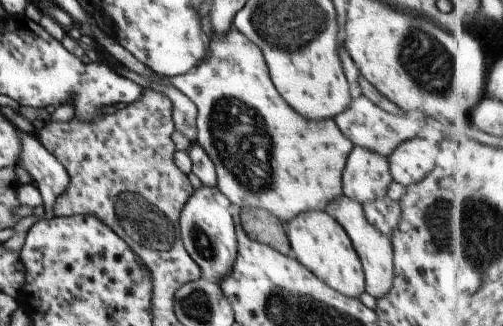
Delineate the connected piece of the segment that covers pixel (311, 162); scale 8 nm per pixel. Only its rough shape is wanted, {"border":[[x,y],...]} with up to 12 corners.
{"border":[[234,27],[167,80],[216,188],[281,222],[343,196],[353,144]]}

